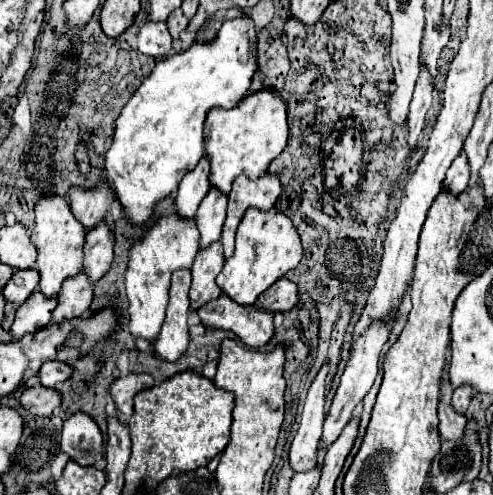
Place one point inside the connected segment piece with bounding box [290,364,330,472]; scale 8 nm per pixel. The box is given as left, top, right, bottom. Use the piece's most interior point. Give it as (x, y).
(304, 451)

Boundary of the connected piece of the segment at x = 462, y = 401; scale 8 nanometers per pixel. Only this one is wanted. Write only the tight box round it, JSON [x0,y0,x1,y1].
[452,384,472,414]

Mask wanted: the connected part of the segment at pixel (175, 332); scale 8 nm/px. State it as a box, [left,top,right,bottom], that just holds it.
[152,270,190,362]

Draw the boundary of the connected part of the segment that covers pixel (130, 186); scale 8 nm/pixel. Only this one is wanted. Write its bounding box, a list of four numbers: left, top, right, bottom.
[104,12,258,224]

